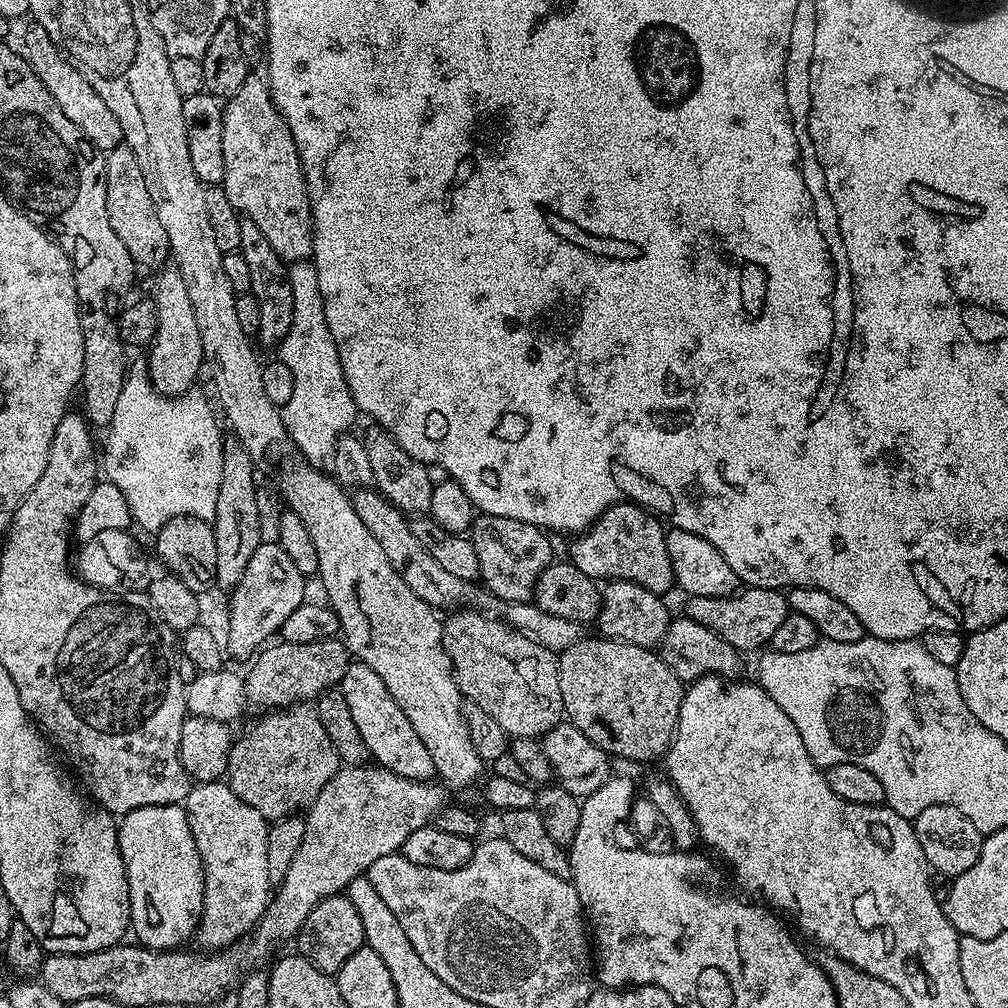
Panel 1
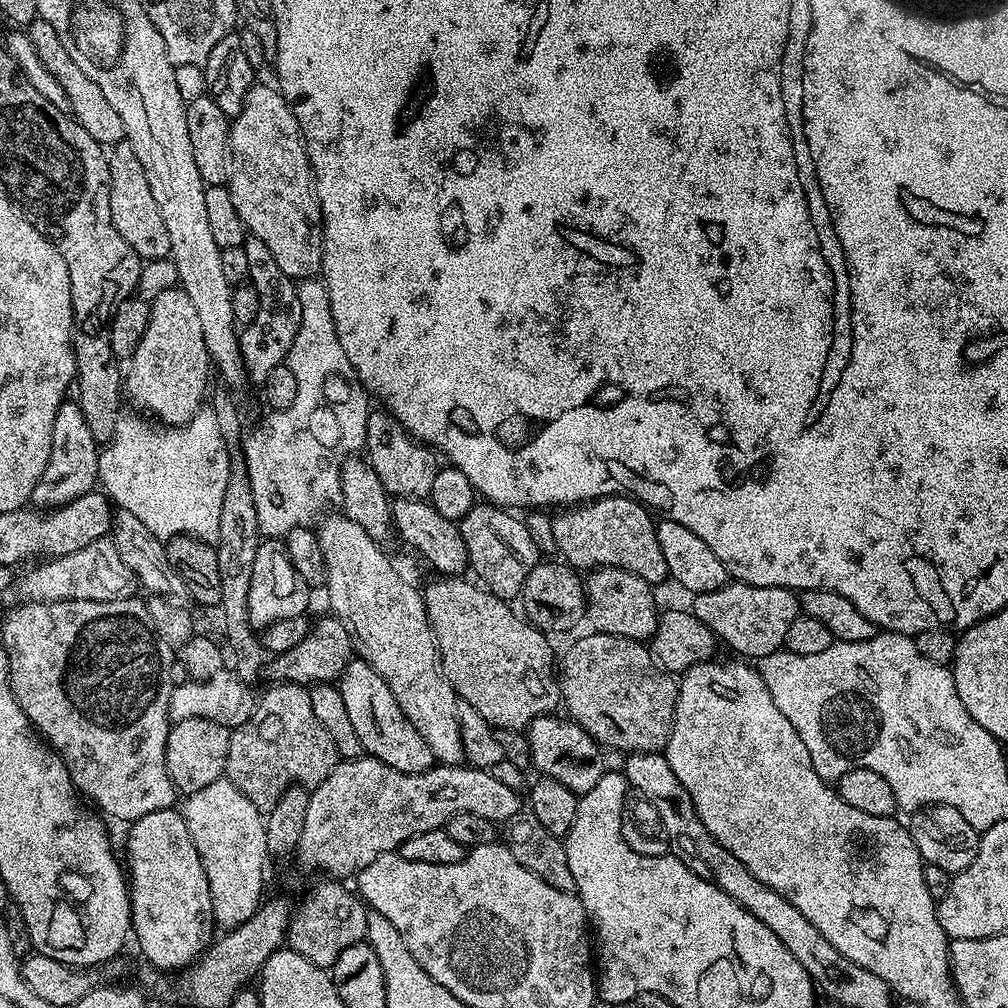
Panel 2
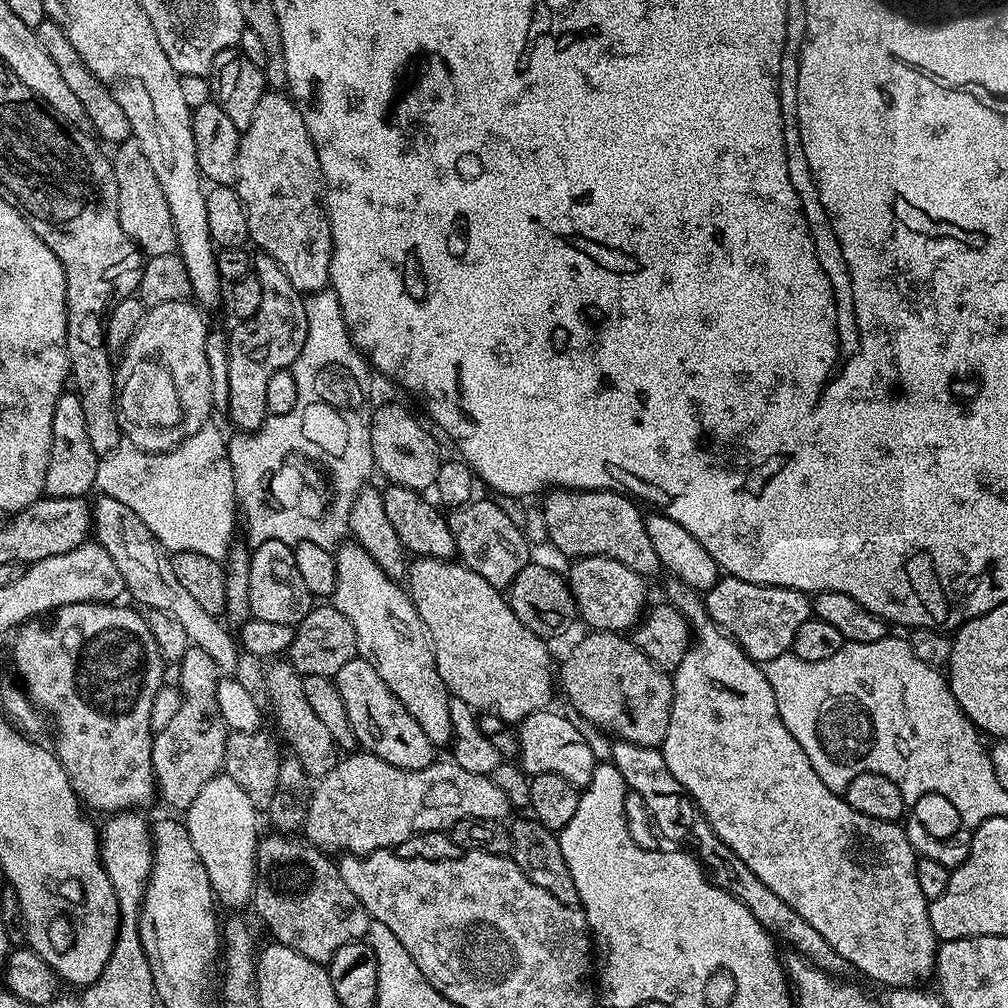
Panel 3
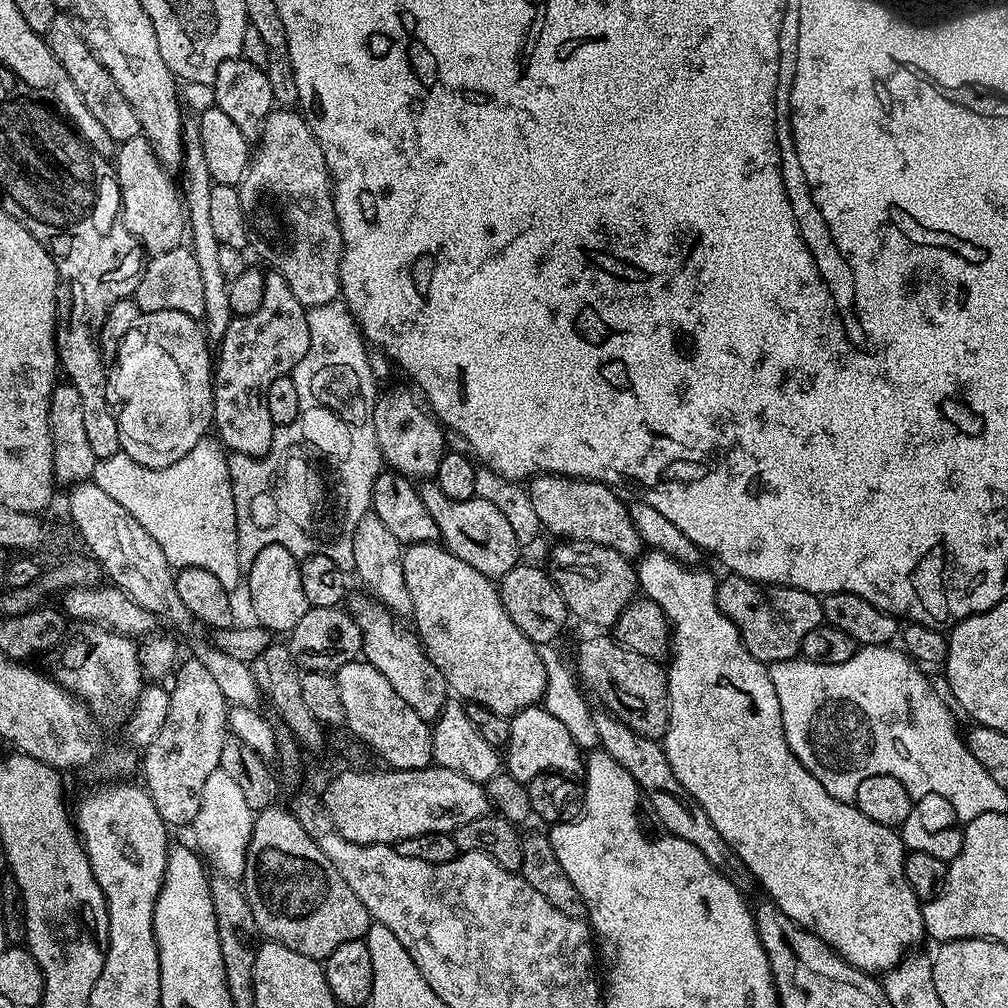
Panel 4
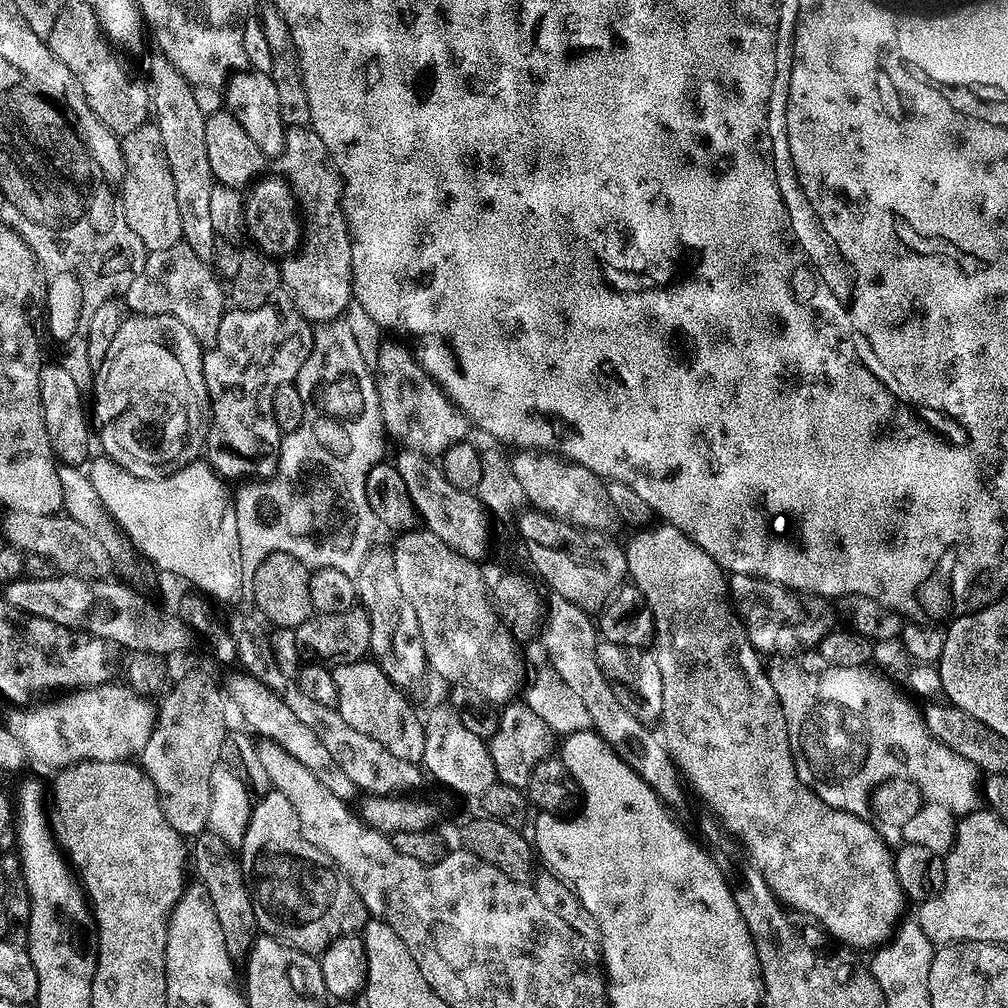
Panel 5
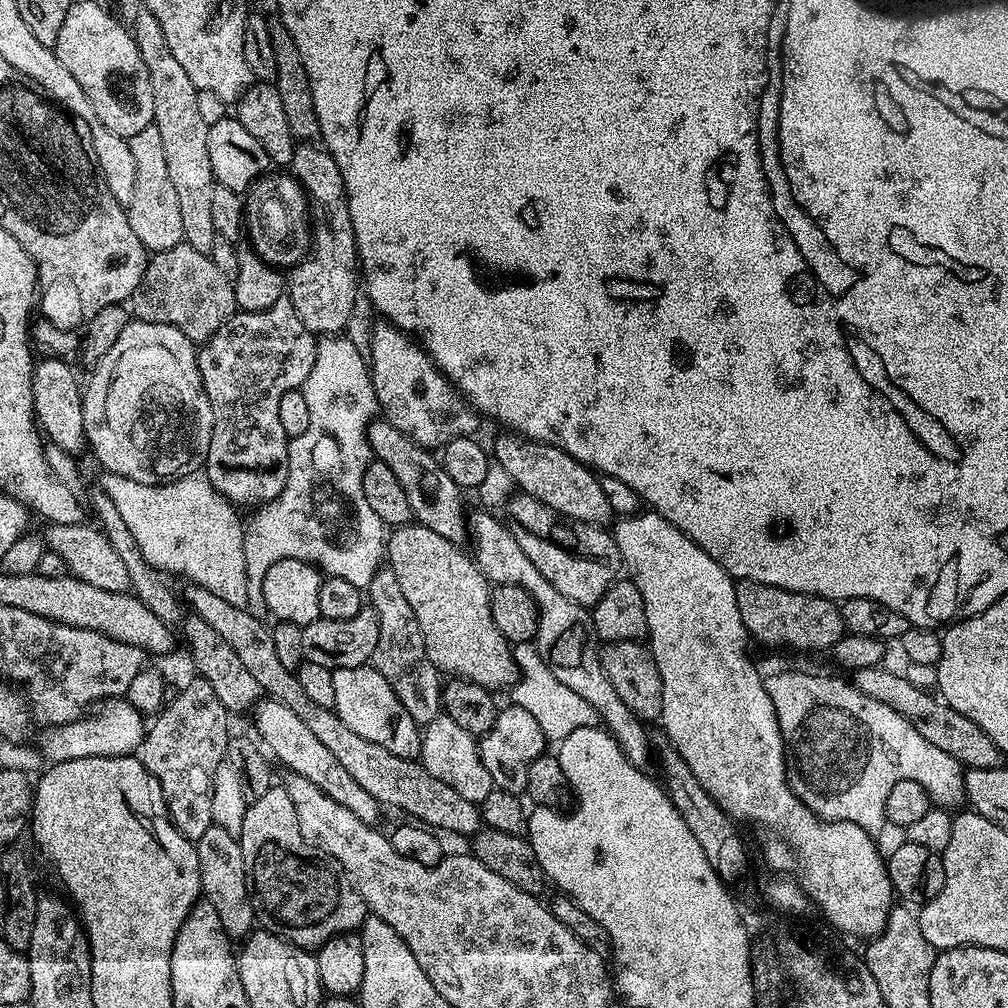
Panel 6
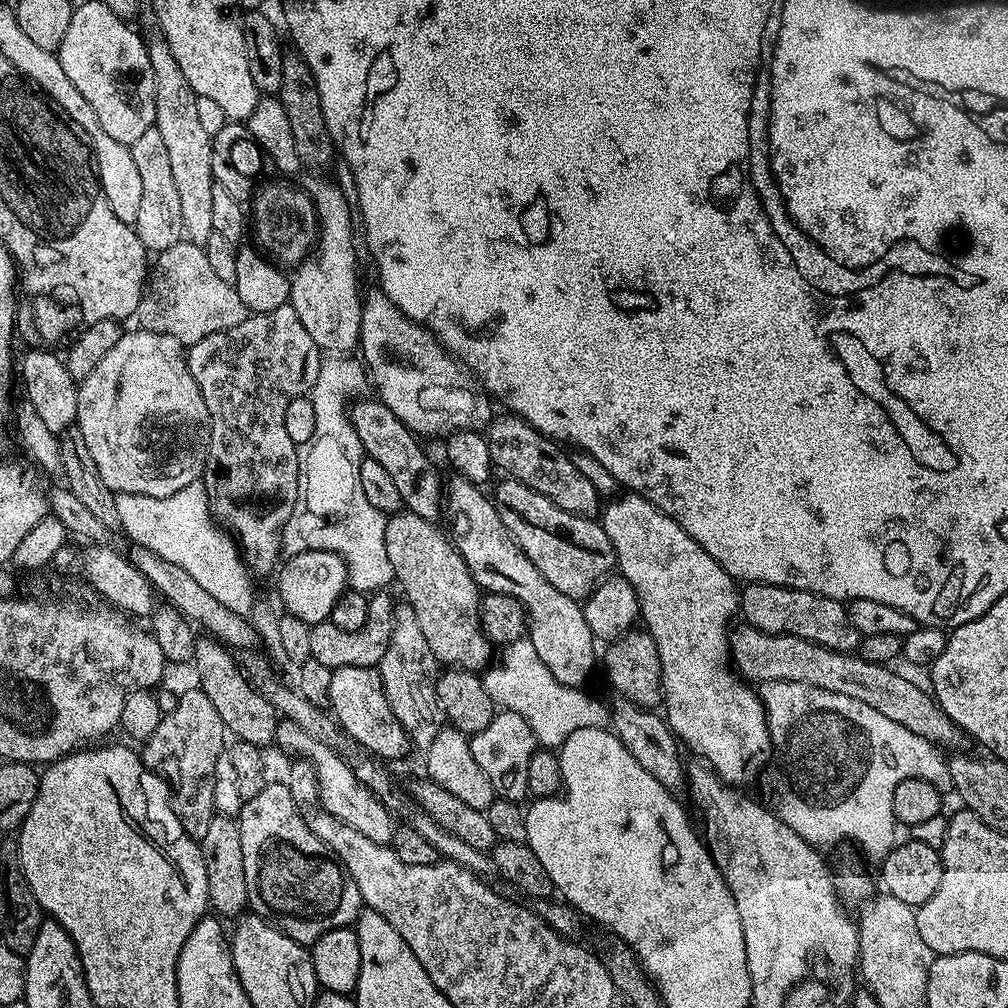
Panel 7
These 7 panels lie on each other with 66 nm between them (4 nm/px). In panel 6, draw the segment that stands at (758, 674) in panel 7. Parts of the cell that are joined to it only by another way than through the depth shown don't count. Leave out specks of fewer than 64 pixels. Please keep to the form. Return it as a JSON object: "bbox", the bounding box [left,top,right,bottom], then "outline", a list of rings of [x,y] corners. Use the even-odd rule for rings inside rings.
{"bbox":[855,666,1005,768],"outline":[[[884,666],[874,668],[863,668],[861,672],[855,673],[855,683],[869,696],[873,696],[878,702],[890,706],[898,714],[902,714],[926,738],[926,742],[934,742],[938,750],[946,750],[962,766],[968,768],[999,768],[1005,763],[1005,753],[999,745],[982,730],[976,722],[970,722],[964,714],[958,714],[958,710],[944,703],[943,699],[935,695],[927,696],[916,684],[911,684],[904,676],[895,676],[887,672]]]}

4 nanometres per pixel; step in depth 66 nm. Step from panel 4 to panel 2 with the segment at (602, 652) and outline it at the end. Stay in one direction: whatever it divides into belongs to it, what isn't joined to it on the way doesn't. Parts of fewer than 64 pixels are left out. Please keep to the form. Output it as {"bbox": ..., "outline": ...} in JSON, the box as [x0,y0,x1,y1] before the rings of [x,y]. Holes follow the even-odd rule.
{"bbox":[558,631,678,754],"outline":[[[597,631],[591,635],[574,641],[565,650],[564,657],[558,660],[560,699],[563,707],[568,707],[567,715],[604,748],[616,748],[625,754],[664,752],[672,733],[672,720],[676,716],[678,684],[673,673],[664,671],[641,641]]]}

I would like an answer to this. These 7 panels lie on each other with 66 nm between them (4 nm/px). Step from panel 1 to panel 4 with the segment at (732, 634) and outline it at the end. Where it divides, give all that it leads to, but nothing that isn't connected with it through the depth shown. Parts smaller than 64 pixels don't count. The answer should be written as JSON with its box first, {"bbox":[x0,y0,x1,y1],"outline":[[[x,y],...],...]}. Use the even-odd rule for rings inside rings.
{"bbox":[716,574,825,664],"outline":[[[735,574],[725,577],[716,586],[718,610],[734,622],[746,650],[763,664],[797,659],[806,634],[825,623],[824,605],[817,593],[786,588],[783,584],[758,584]]]}

